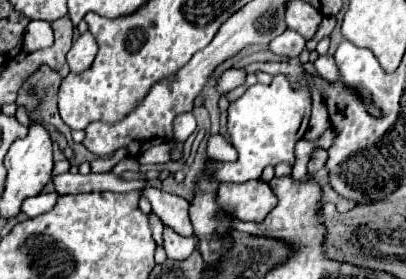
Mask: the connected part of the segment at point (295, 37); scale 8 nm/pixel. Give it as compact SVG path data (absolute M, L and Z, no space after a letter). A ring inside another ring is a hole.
M285 30L281 36L273 38L269 44L269 50L273 54L281 54L281 56L289 56L289 58L299 56L303 48L305 48L305 38L293 30Z

